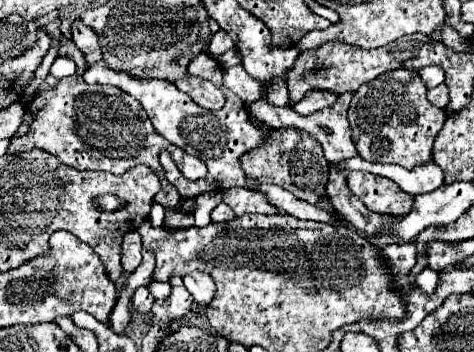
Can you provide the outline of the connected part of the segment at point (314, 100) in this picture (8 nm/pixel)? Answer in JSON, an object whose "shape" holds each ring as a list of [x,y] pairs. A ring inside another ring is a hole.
{"shape":[[[315,88],[315,92],[307,92],[307,94],[303,96],[303,100],[295,102],[291,108],[293,108],[297,114],[307,116],[307,114],[313,114],[313,112],[325,108],[325,106],[331,106],[335,100],[337,100],[337,94],[335,94],[335,92],[323,92],[323,90],[317,90],[317,88]]]}

